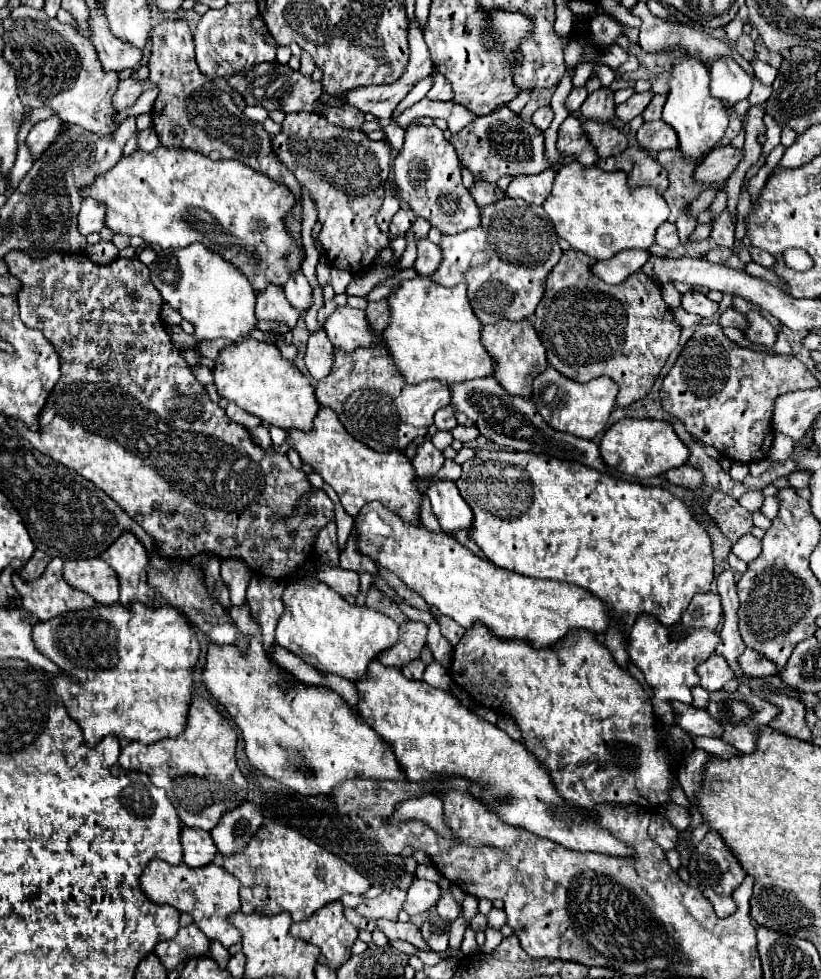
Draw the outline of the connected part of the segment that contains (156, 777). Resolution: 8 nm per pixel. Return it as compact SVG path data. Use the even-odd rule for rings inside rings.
M200 697L190 703L182 735L160 739L154 745L132 741L122 749L120 765L146 773L156 787L162 787L186 827L210 831L222 813L230 811L234 803L244 801L248 791L248 783L236 765L236 739L230 721L224 719L210 701ZM180 787L184 787L184 795L180 795Z

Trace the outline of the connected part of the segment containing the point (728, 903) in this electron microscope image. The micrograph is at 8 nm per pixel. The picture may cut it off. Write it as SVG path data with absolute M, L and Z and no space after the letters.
M702 887L702 891L704 891L704 895L710 899L710 903L714 905L714 911L716 911L716 915L718 917L730 917L730 915L734 915L736 913L736 903L734 903L734 899L732 897L724 897L724 895L716 895L712 889L708 889L708 887Z

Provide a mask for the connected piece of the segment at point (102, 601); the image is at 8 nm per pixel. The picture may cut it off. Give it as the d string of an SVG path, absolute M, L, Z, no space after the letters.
M100 557L76 559L64 563L64 579L74 589L94 597L98 605L112 605L120 597L120 583L114 569Z

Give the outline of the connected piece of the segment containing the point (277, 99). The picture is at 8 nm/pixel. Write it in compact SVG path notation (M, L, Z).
M262 63L260 65L260 83L248 83L244 75L230 75L226 77L228 85L236 89L246 105L262 105L264 109L284 109L286 113L292 111L318 111L318 99L322 93L320 81L314 83L310 77L302 77L298 71L292 71L288 65L278 63Z

